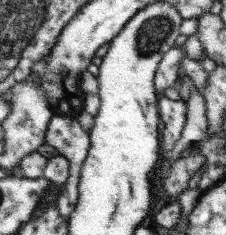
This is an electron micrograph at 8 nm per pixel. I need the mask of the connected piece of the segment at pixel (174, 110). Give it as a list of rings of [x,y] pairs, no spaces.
[[[162,95],[160,99],[160,112],[164,119],[164,151],[162,156],[170,157],[172,150],[176,148],[176,142],[182,138],[184,125],[188,119],[188,106],[181,98],[179,100],[170,100]]]

